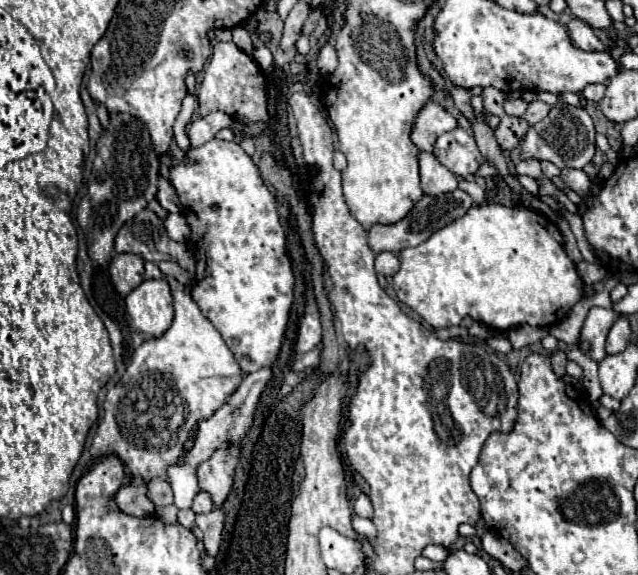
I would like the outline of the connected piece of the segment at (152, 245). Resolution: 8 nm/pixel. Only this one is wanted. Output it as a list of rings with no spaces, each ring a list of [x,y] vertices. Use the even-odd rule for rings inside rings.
[[[144,209],[122,225],[114,243],[118,253],[142,255],[144,261],[160,263],[174,261],[182,269],[186,263],[196,263],[196,257],[188,243],[176,243],[166,235],[164,221],[150,209]]]

